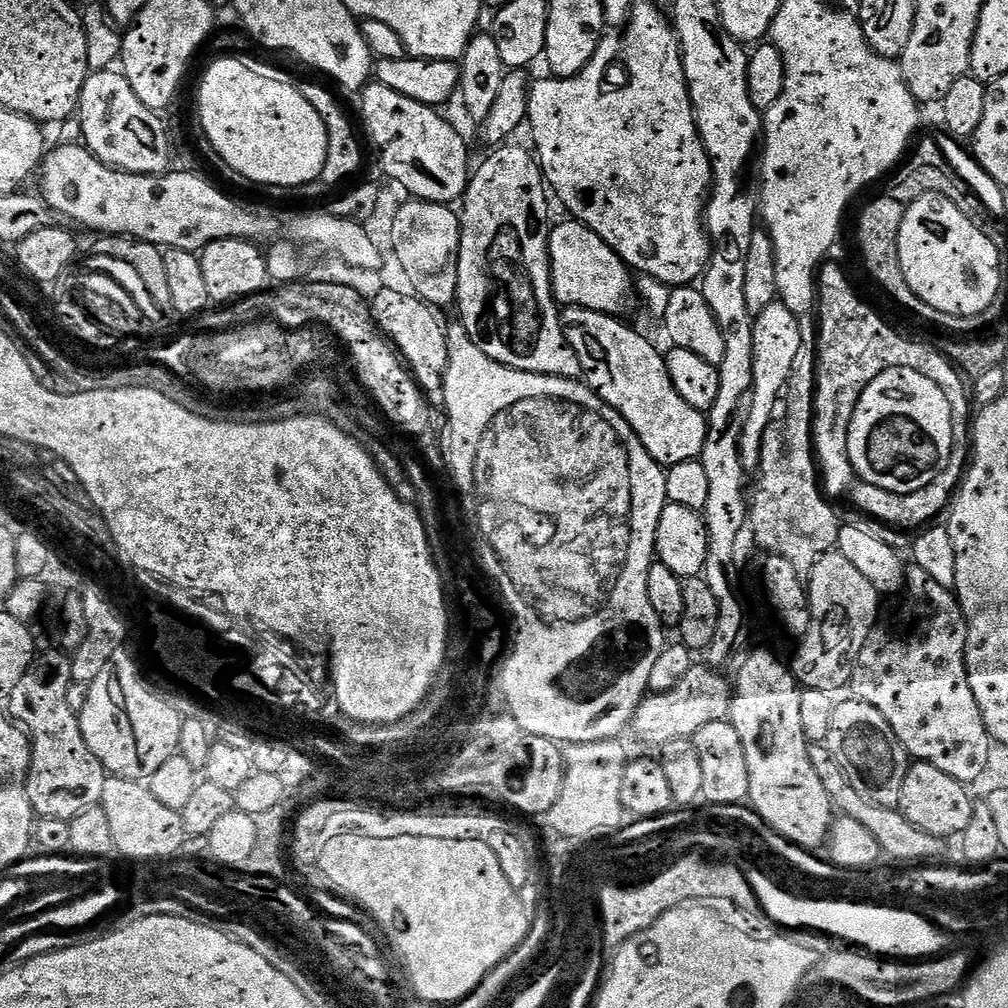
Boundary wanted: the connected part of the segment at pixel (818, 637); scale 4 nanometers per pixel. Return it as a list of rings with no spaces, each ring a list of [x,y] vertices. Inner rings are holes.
[[[836,550],[823,555],[807,573],[806,591],[808,622],[796,652],[796,682],[804,688],[836,694],[839,688],[849,687],[858,654],[881,615],[882,594]]]

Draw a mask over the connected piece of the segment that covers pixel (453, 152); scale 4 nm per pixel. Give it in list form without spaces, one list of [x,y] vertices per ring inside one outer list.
[[[369,83],[359,93],[360,116],[364,119],[364,128],[372,139],[374,147],[380,151],[380,160],[384,163],[384,176],[394,182],[402,182],[406,186],[409,197],[428,200],[430,203],[455,205],[468,189],[470,167],[468,168],[468,144],[460,137],[460,132],[448,120],[443,120],[437,109],[429,104],[414,102],[414,98],[406,98],[406,94],[397,94],[390,86]]]

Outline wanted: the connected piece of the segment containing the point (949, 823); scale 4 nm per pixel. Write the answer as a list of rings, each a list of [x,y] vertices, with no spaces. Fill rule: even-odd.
[[[923,762],[909,763],[908,773],[902,782],[899,812],[918,830],[926,830],[926,834],[934,834],[941,838],[959,837],[970,826],[974,797],[962,782],[950,778],[950,774],[942,774],[938,766],[930,766]]]

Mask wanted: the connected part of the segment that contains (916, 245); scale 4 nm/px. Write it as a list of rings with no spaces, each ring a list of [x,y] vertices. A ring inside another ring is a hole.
[[[937,192],[922,194],[905,207],[902,230],[898,234],[898,258],[902,262],[902,274],[910,290],[914,290],[922,302],[946,314],[985,314],[992,308],[1000,289],[1000,255],[994,242],[990,242],[990,238],[986,238],[986,234],[982,234],[982,230],[974,226],[974,222],[970,222],[970,218],[966,218],[966,214],[962,214],[954,202],[950,202],[950,198]]]

